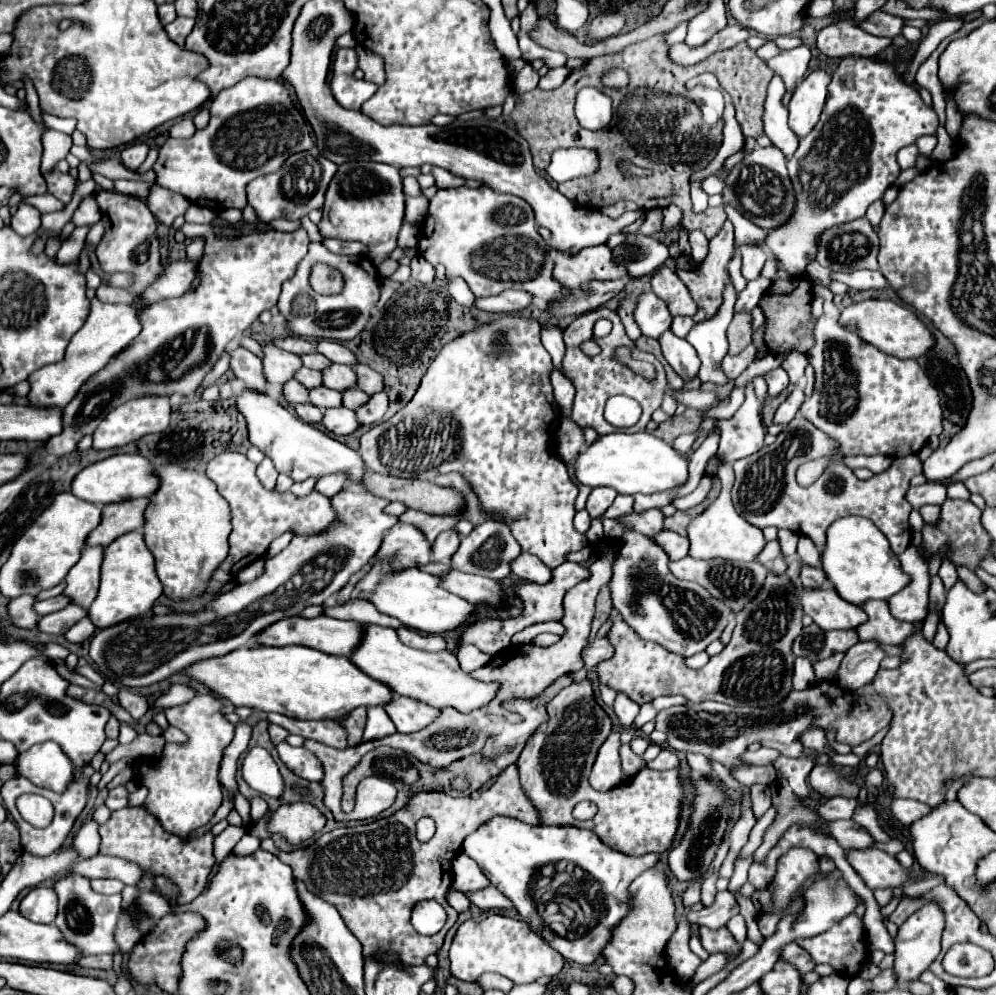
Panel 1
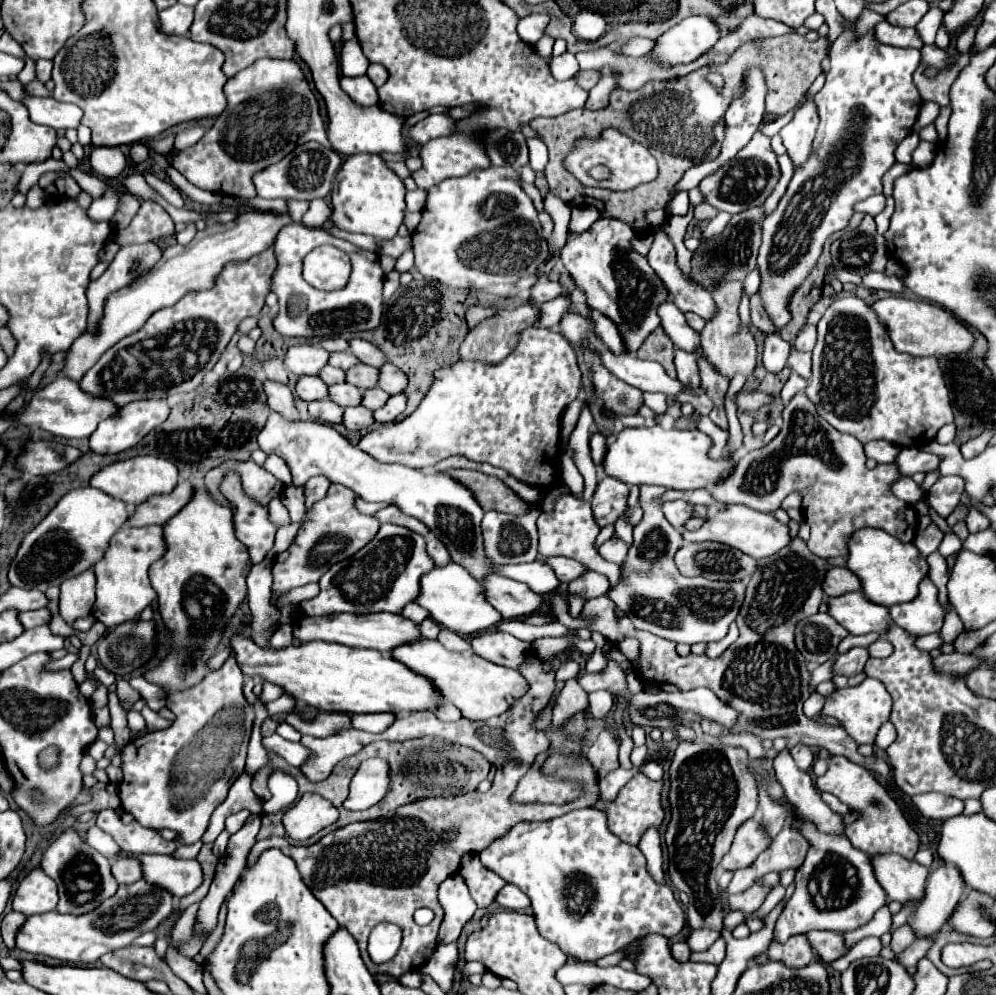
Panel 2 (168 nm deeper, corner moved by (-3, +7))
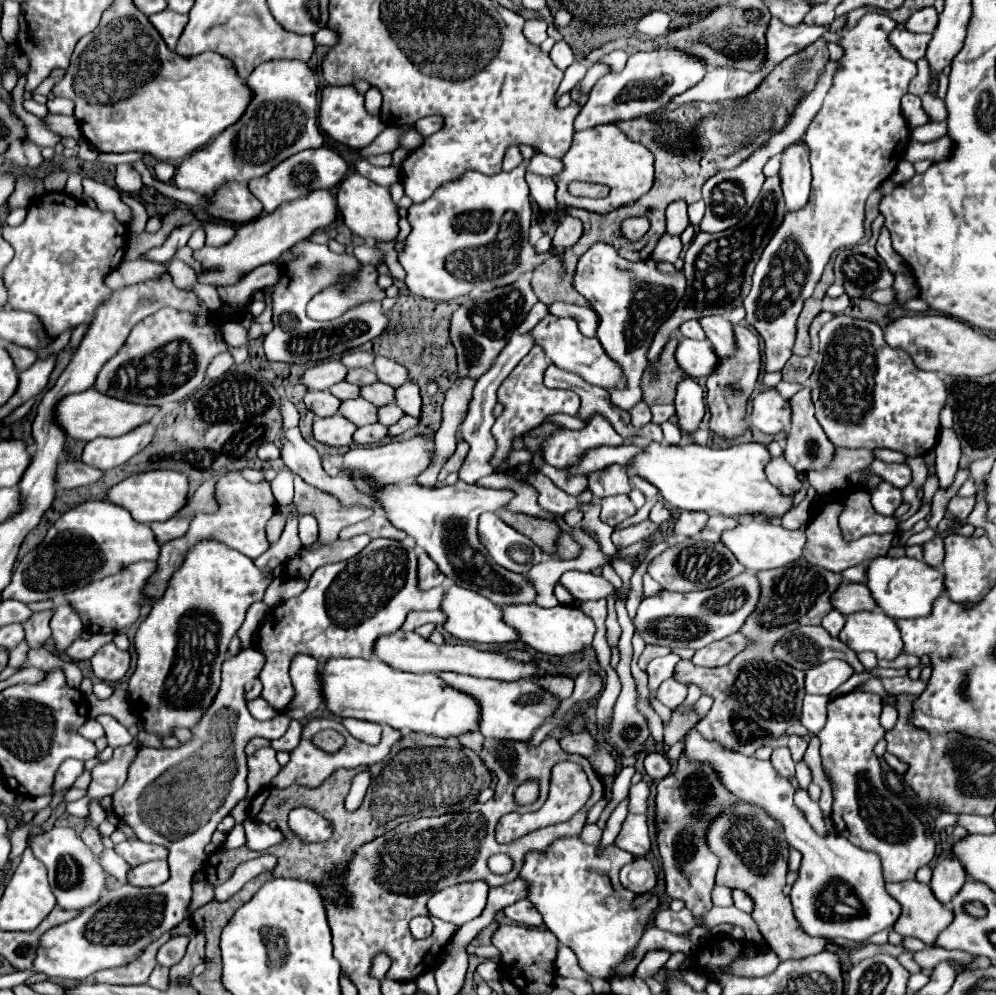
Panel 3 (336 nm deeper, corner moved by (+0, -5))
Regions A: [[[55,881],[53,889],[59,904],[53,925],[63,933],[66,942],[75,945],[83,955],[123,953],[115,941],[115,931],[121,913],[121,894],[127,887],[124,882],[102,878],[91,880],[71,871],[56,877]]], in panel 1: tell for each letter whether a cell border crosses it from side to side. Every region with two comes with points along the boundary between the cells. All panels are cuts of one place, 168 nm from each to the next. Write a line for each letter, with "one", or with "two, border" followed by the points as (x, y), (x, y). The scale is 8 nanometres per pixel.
A: two, border (91, 880), (90, 885), (99, 893), (120, 894)

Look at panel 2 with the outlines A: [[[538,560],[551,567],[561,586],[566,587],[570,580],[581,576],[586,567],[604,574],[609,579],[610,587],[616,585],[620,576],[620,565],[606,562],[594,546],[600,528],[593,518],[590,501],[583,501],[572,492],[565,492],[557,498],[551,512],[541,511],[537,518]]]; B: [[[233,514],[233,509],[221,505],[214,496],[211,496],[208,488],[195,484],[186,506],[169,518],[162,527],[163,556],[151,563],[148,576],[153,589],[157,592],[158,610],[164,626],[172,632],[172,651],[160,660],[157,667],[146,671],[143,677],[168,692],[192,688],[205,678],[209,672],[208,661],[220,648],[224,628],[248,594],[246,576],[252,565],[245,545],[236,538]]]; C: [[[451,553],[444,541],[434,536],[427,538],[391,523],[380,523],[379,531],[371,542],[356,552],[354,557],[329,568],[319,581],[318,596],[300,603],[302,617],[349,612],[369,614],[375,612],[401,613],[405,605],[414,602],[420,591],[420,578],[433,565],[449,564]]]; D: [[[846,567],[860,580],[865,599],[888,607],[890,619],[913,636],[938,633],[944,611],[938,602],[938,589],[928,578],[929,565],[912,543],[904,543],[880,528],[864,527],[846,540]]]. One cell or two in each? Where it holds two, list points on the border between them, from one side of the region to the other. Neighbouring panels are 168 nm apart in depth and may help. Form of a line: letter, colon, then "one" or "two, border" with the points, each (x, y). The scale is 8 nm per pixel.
A: two, border (539, 556), (560, 555), (569, 557), (576, 559), (585, 567)
B: one
C: two, border (427, 538), (425, 540), (426, 552), (434, 564)
D: two, border (927, 576), (918, 584), (918, 591), (914, 597), (908, 601), (895, 603), (888, 607)

